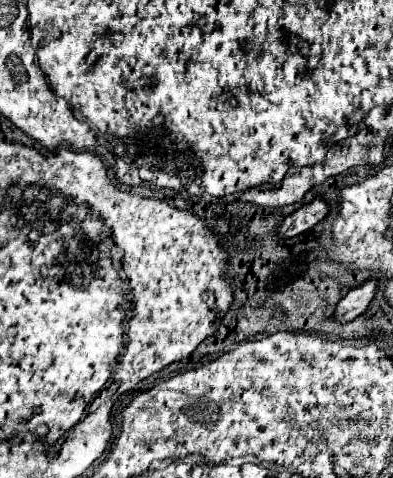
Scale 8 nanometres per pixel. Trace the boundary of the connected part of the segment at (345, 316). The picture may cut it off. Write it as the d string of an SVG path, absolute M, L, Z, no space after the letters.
M369 280L365 284L361 284L359 288L355 290L349 290L349 294L337 304L337 310L335 310L335 320L339 324L347 324L351 320L355 320L359 314L363 314L373 298L377 290L377 284L375 280Z

